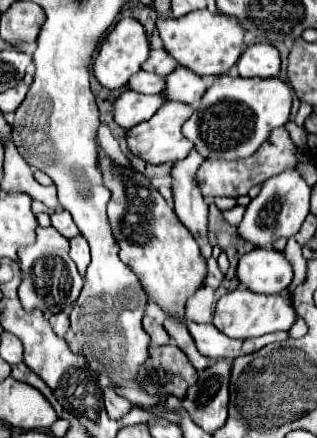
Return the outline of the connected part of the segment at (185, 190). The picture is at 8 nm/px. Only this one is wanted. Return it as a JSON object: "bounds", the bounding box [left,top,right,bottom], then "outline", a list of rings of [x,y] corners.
{"bounds":[174,150,208,234],"outline":[[[192,150],[188,158],[174,164],[174,212],[178,220],[194,234],[208,234],[208,204],[196,188],[194,174],[204,158]]]}

